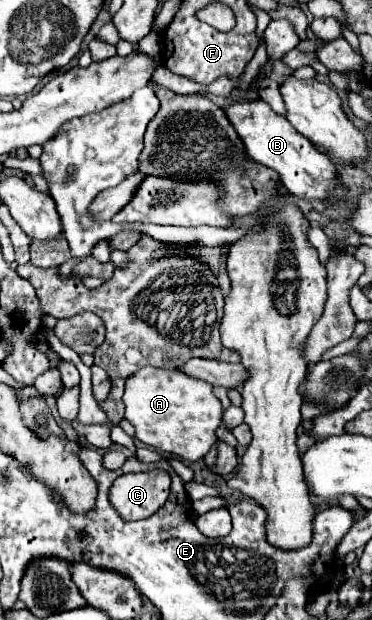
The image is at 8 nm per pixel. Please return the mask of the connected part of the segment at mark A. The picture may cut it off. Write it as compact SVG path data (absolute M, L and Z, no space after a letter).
M144 366L126 380L124 418L136 428L136 438L160 452L174 454L184 462L200 460L216 444L216 428L222 420L222 404L204 380L188 378L180 370Z

